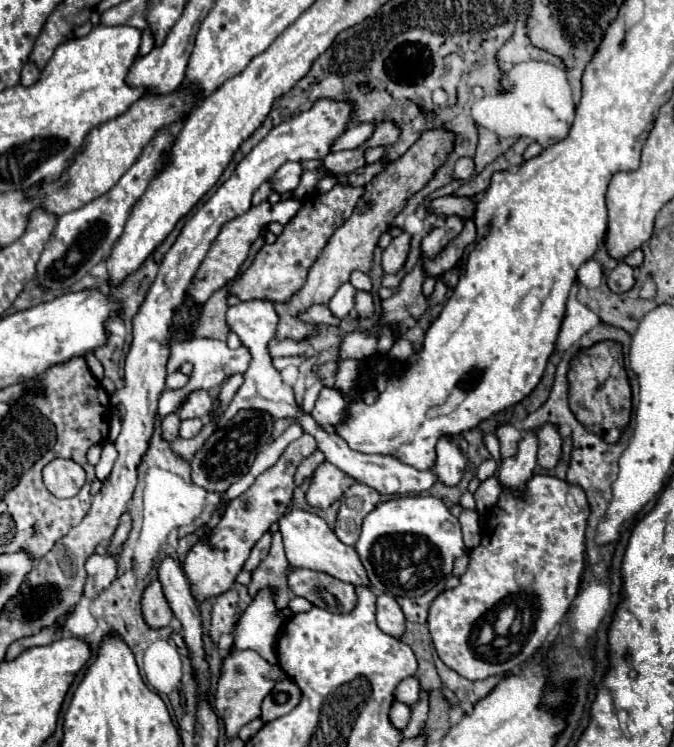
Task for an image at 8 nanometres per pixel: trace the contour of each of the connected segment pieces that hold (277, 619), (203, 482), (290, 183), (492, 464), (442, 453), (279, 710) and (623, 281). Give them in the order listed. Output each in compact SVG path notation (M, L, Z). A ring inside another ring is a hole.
M271 590L259 592L253 602L243 612L241 620L237 622L233 636L235 636L235 650L255 650L259 652L269 664L277 664L275 656L275 642L291 610L277 612L275 596Z
M239 410L237 416L221 432L215 432L213 436L209 436L209 440L191 460L191 480L197 486L205 488L207 492L225 492L243 474L247 474L247 468L253 464L257 452L265 444L269 444L271 424L273 424L273 418L265 412Z
M287 162L283 164L275 176L271 176L269 184L271 184L271 190L277 192L277 194L285 194L285 192L293 192L299 184L299 178L301 178L301 164L299 162Z
M494 459L485 460L477 469L476 477L483 481L493 476L497 470L497 463Z
M449 436L439 438L437 442L437 462L435 462L435 476L445 484L445 486L457 486L463 470L467 466L467 460L463 452L459 450L457 442Z
M291 678L279 680L279 684L275 684L275 688L263 700L261 720L271 722L279 716L285 716L299 704L299 698L301 698L301 690Z
M619 262L609 274L607 274L607 284L611 288L611 292L623 294L627 290L631 290L635 286L635 278L633 278L633 268L625 262Z

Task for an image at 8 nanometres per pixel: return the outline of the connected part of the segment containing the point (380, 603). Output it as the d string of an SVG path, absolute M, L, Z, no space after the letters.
M377 596L377 626L393 638L401 638L405 632L405 616L393 596Z

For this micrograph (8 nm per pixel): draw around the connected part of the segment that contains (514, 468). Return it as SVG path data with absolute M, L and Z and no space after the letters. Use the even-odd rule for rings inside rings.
M525 432L517 446L517 454L511 458L505 458L499 466L499 482L503 488L509 490L521 490L525 482L533 476L535 466L537 466L537 432Z

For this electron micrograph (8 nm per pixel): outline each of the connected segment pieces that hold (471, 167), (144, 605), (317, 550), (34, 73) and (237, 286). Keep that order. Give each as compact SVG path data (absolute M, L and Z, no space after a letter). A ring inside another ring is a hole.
M459 158L459 160L457 160L457 164L455 164L455 174L457 174L457 178L467 180L473 172L475 172L475 164L473 164L471 158Z
M153 580L145 590L143 590L143 596L141 596L141 614L143 614L143 620L149 628L165 628L171 618L173 618L173 612L161 592L161 584L159 580Z
M293 510L279 520L279 532L283 536L283 546L285 546L285 556L289 560L289 566L325 572L325 574L339 578L343 582L349 582L353 586L369 584L369 578L365 574L365 568L363 568L357 552L351 546L339 542L335 532L317 514Z
M27 62L23 66L23 70L21 70L21 84L23 86L31 86L31 84L35 84L39 80L39 76L41 76L41 70L35 64Z
M333 186L327 194L315 194L313 198L303 202L299 208L299 216L285 224L283 232L277 236L273 244L265 244L251 266L231 284L229 296L237 296L239 300L273 300L285 302L289 300L303 284L309 272L309 266L317 260L323 246L329 242L331 234L351 216L357 200L363 194L363 186Z

